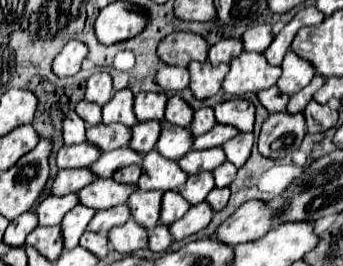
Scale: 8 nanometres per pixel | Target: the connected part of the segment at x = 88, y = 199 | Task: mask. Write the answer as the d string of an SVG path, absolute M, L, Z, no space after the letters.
M98 178L96 182L88 184L84 190L78 192L80 204L96 208L96 210L106 210L118 204L126 204L130 194L138 190L138 186L128 186L128 184L118 184L114 178Z

